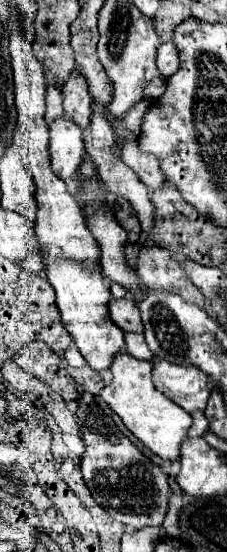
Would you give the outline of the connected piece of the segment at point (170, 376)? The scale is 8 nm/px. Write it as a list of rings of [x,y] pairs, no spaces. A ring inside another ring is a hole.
[[[155,361],[153,383],[187,413],[203,411],[211,391],[207,385],[209,381],[205,381],[205,373],[193,367],[173,365],[169,361]]]

